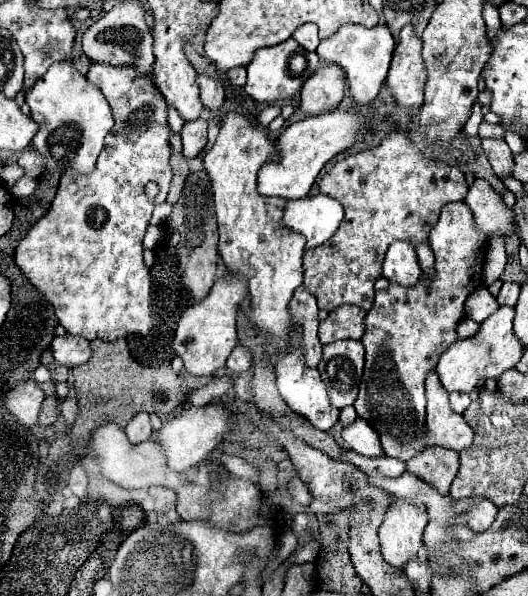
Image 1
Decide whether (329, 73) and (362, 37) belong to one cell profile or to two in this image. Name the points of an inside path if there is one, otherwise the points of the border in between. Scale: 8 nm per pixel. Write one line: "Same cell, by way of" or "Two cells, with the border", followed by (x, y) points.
Two cells, with the border (327, 61), (329, 63), (338, 64), (338, 66), (341, 66), (344, 69), (347, 80), (347, 86)

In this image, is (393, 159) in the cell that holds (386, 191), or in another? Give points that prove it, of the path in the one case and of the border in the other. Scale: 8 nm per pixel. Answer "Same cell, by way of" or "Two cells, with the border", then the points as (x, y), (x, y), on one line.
Same cell, by way of (393, 178)

